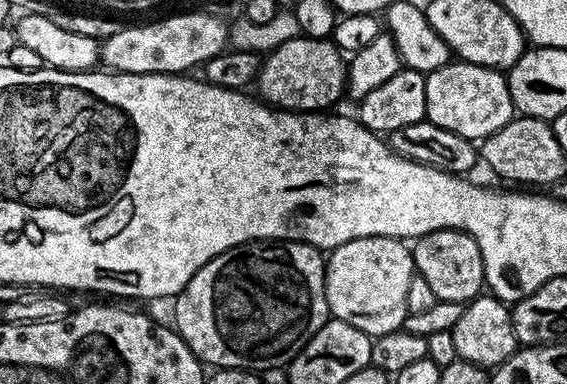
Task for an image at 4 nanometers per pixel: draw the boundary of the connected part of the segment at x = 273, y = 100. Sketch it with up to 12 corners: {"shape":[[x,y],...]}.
{"shape":[[298,35],[259,65],[258,95],[285,112],[344,99],[330,39]]}

